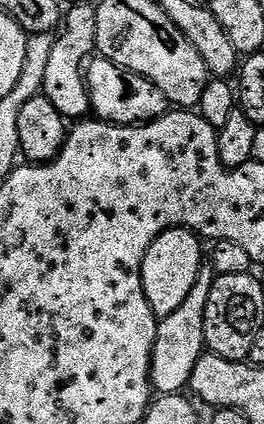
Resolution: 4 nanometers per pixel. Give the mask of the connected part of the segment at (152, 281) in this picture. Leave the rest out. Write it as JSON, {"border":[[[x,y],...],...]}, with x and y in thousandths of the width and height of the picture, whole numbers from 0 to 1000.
{"border":[[[648,535],[610,550],[580,578],[564,578],[534,625],[534,663],[549,700],[591,748],[659,738],[701,712],[701,700],[716,700],[716,682],[731,682],[754,639],[777,625],[777,583],[769,592],[765,578],[758,557],[712,535]]]}

